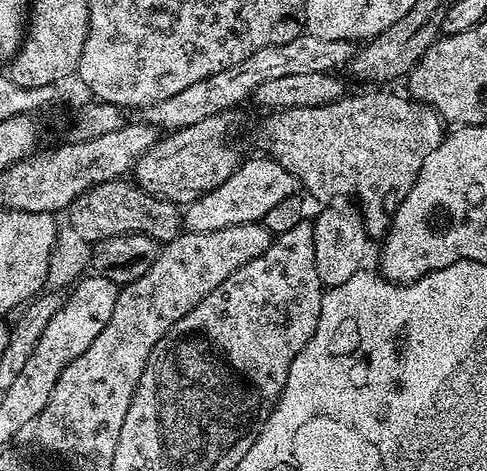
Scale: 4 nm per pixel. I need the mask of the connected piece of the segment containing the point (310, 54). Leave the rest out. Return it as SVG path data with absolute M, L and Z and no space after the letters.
M302 32L297 39L289 39L289 43L281 43L273 47L261 47L261 51L253 51L237 67L229 67L225 71L217 71L217 75L209 75L209 79L201 79L201 83L193 83L185 87L181 95L173 95L170 99L163 99L161 103L153 103L142 110L141 117L146 124L155 126L159 131L174 131L181 127L193 127L193 123L201 123L201 119L209 119L218 113L234 110L243 100L250 98L261 87L261 83L269 79L282 79L285 75L321 75L322 73L335 73L338 68L346 66L357 48L356 42L345 39L317 39L317 35Z

